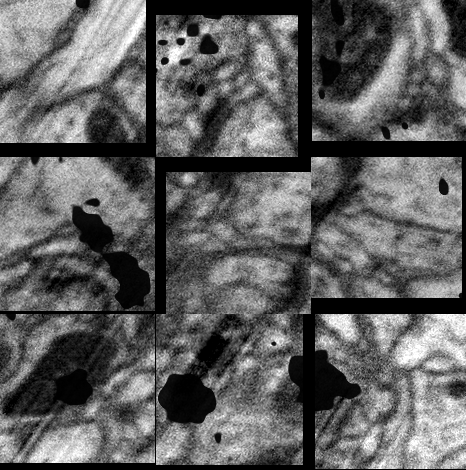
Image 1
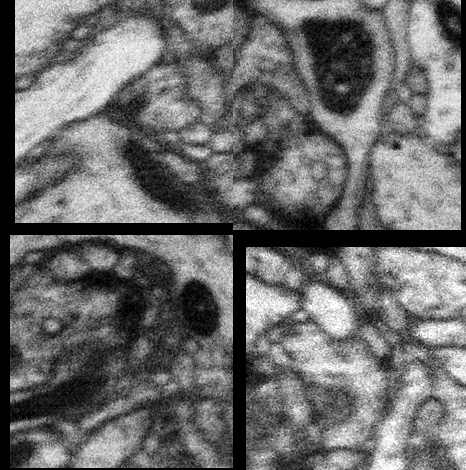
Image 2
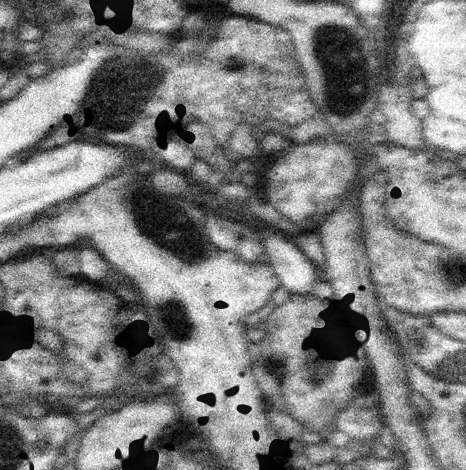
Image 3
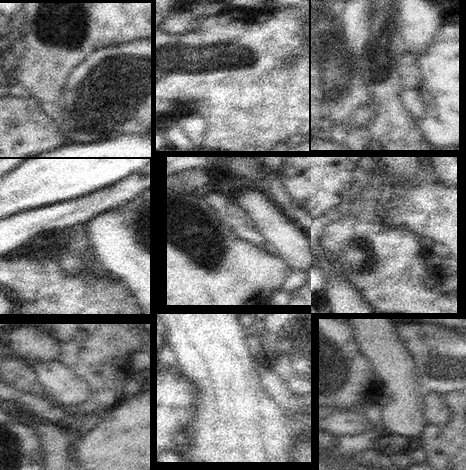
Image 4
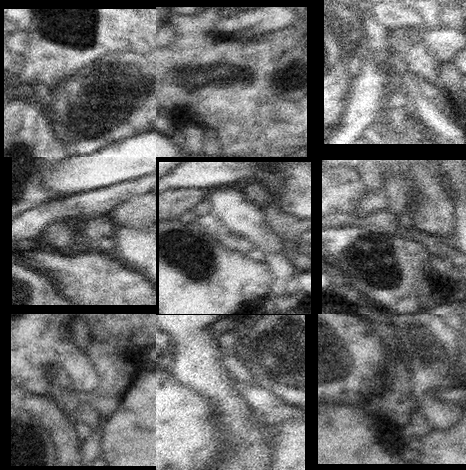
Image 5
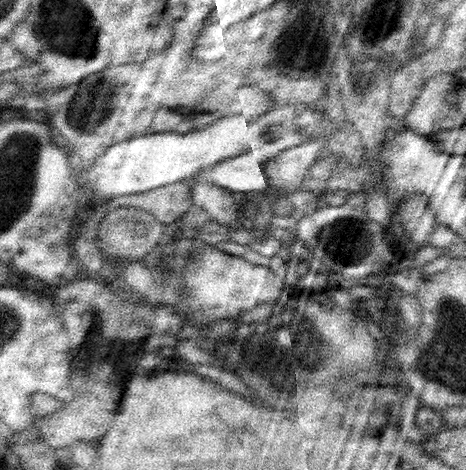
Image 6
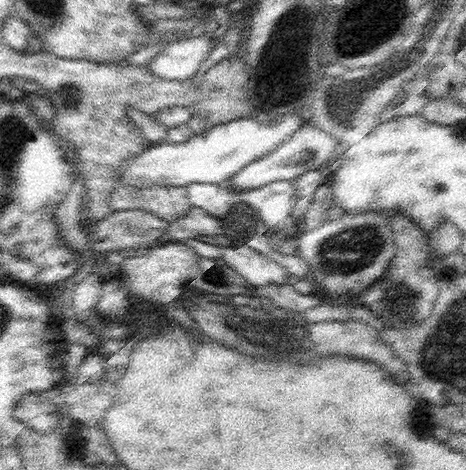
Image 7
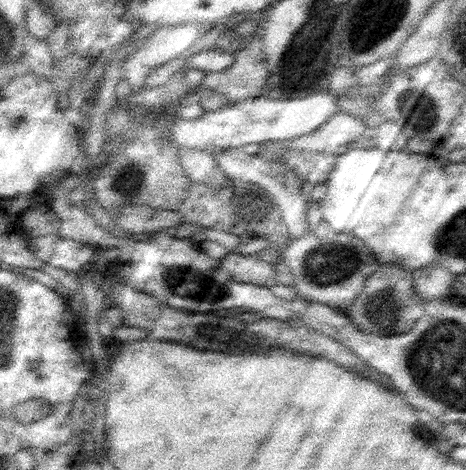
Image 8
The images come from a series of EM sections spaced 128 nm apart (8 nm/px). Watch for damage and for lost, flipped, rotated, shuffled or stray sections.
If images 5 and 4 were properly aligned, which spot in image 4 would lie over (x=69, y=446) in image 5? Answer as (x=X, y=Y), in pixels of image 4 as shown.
(x=49, y=453)

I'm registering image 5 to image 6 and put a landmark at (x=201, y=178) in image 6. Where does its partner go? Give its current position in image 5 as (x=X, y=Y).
(x=207, y=172)

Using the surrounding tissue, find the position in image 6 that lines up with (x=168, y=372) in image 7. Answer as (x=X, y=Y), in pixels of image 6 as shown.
(x=167, y=405)

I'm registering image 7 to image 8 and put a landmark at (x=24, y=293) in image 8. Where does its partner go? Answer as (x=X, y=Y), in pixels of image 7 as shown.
(x=13, y=310)

